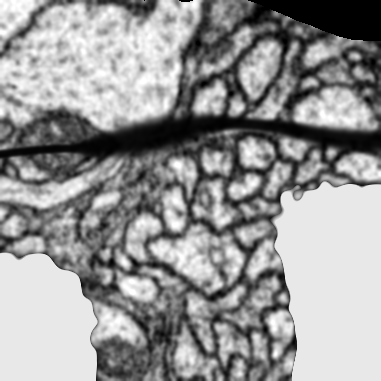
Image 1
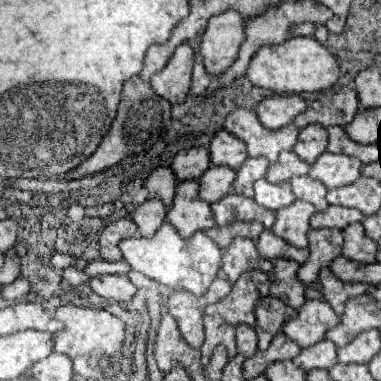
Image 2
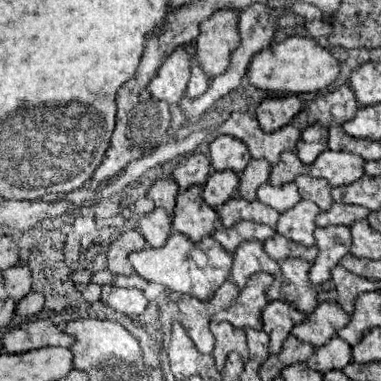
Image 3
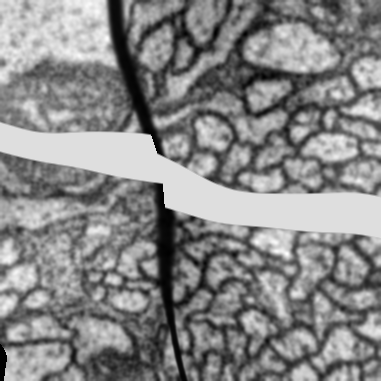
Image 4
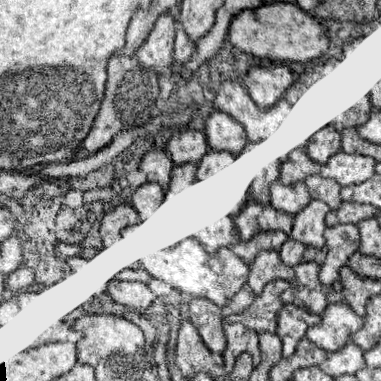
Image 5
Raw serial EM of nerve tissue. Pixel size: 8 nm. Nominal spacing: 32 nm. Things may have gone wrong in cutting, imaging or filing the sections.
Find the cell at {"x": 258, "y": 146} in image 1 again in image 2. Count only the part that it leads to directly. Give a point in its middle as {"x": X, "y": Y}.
{"x": 226, "y": 149}

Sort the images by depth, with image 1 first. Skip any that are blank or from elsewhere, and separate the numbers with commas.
1, 4, 3, 5, 2

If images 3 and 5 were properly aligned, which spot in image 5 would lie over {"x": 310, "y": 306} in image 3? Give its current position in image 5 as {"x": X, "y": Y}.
{"x": 322, "y": 310}

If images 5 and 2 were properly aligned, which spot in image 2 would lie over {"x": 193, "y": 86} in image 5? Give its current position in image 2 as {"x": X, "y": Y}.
{"x": 205, "y": 111}

